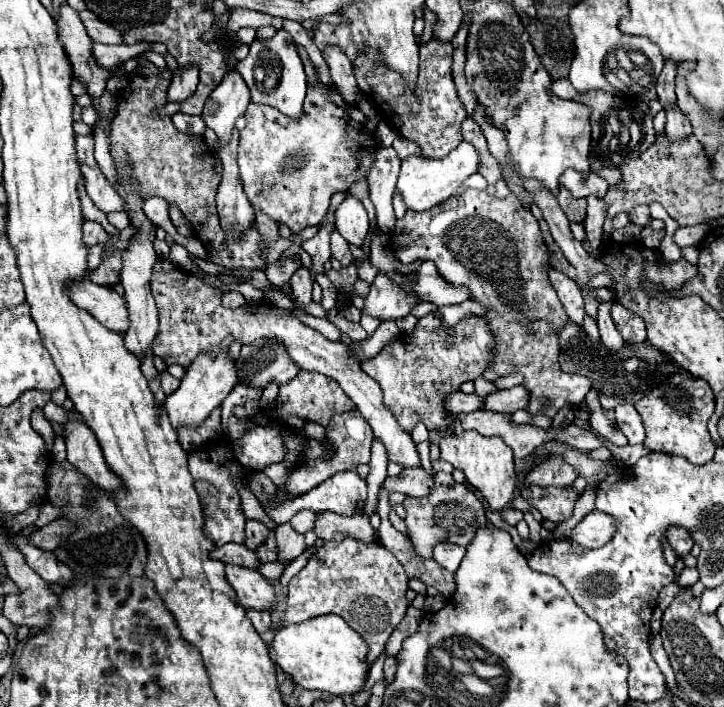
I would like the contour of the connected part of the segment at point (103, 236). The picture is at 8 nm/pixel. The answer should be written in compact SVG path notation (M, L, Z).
M85 220L85 224L83 224L83 242L87 244L87 248L91 248L95 244L107 244L109 234L103 230L103 226L99 222Z

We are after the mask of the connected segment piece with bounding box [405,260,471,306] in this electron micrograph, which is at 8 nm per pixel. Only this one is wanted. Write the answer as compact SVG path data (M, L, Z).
M425 260L417 270L415 284L411 284L409 278L405 276L405 290L413 290L415 296L433 302L437 306L461 304L467 298L471 298L467 286L453 286L447 280L443 280L443 276L437 272L437 266L431 260Z

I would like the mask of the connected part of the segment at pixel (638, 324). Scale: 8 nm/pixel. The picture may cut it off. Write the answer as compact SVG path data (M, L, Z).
M613 302L611 318L627 344L641 344L647 338L643 318L639 318L637 314L631 314L631 310L627 310L625 306Z

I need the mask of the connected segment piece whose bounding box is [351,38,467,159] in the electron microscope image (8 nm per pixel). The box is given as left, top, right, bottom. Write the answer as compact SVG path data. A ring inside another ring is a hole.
M431 38L429 42L419 46L419 78L415 88L409 88L409 84L399 76L399 72L387 68L383 62L369 62L369 58L363 54L363 50L357 52L357 58L353 64L353 74L357 80L357 86L363 94L369 98L377 98L383 102L383 108L391 114L393 126L397 132L409 140L423 138L421 142L422 156L427 154L439 154L440 159L453 148L457 148L463 140L461 136L461 122L467 118L465 106L457 96L457 88L451 76L451 58L453 58L453 46L451 42L443 42L439 38Z

